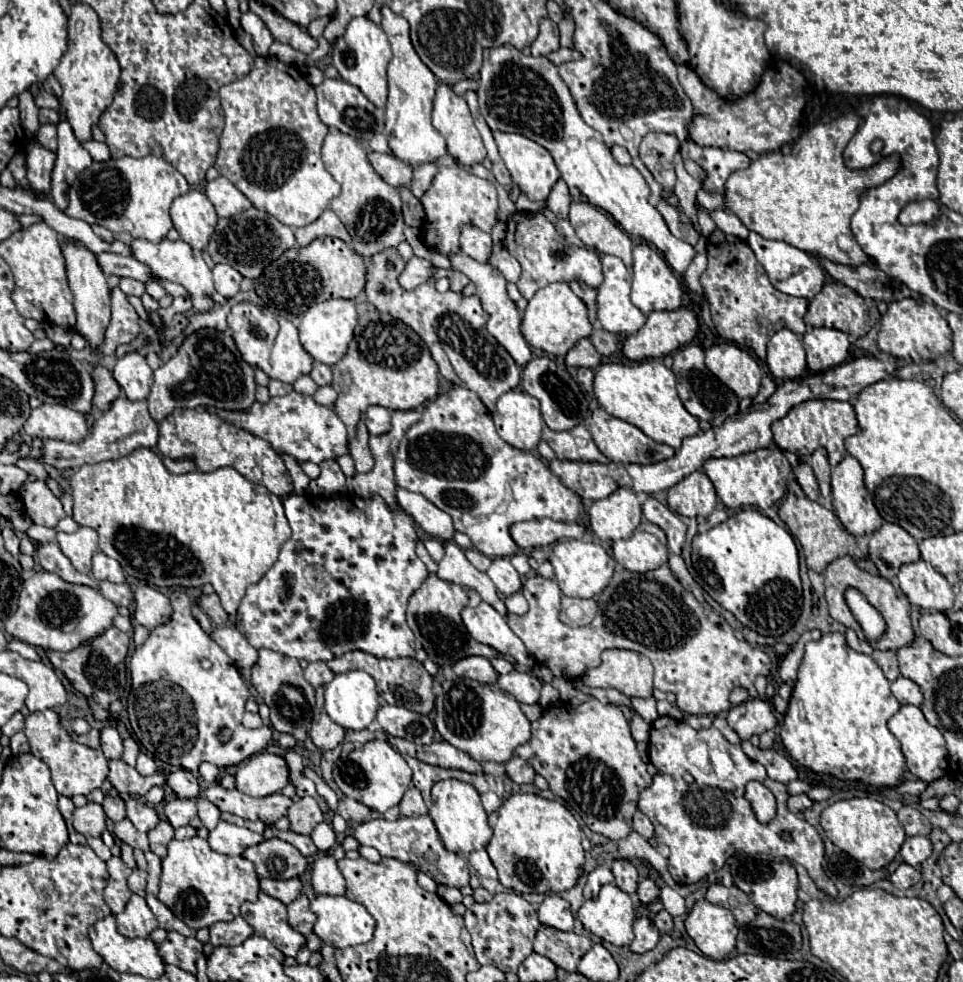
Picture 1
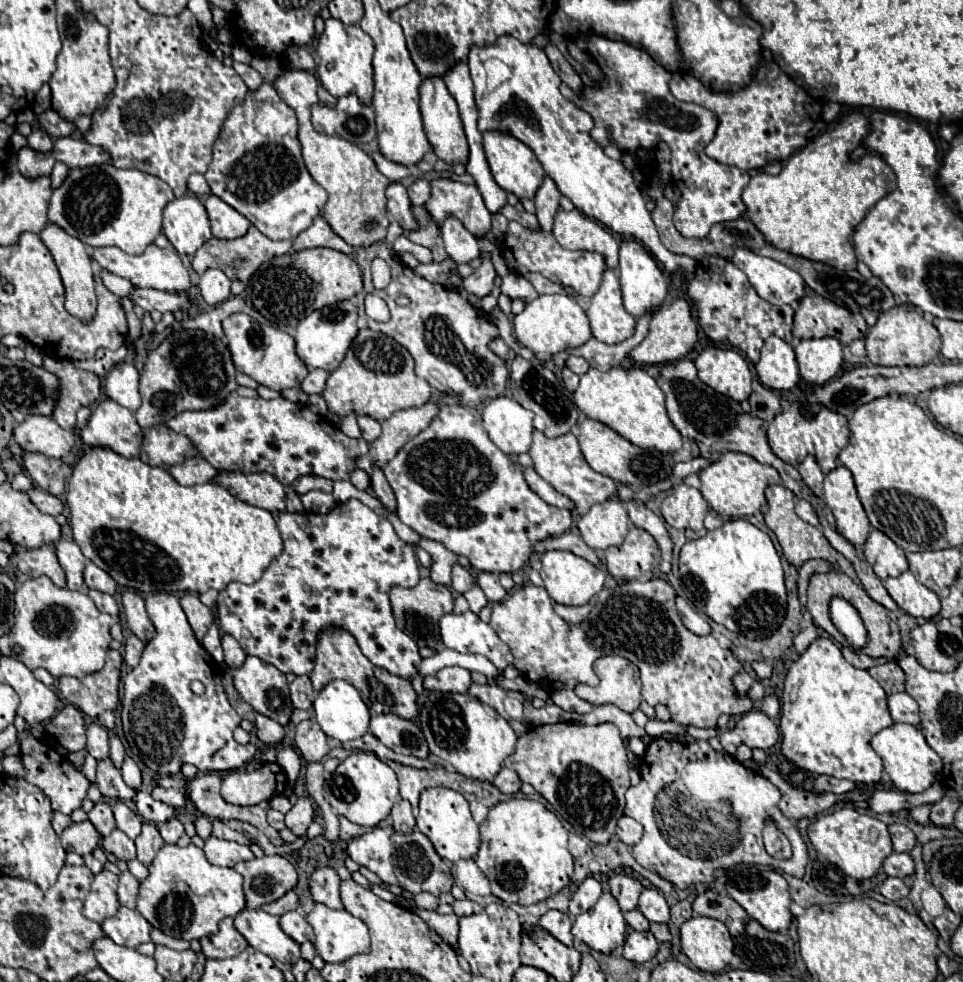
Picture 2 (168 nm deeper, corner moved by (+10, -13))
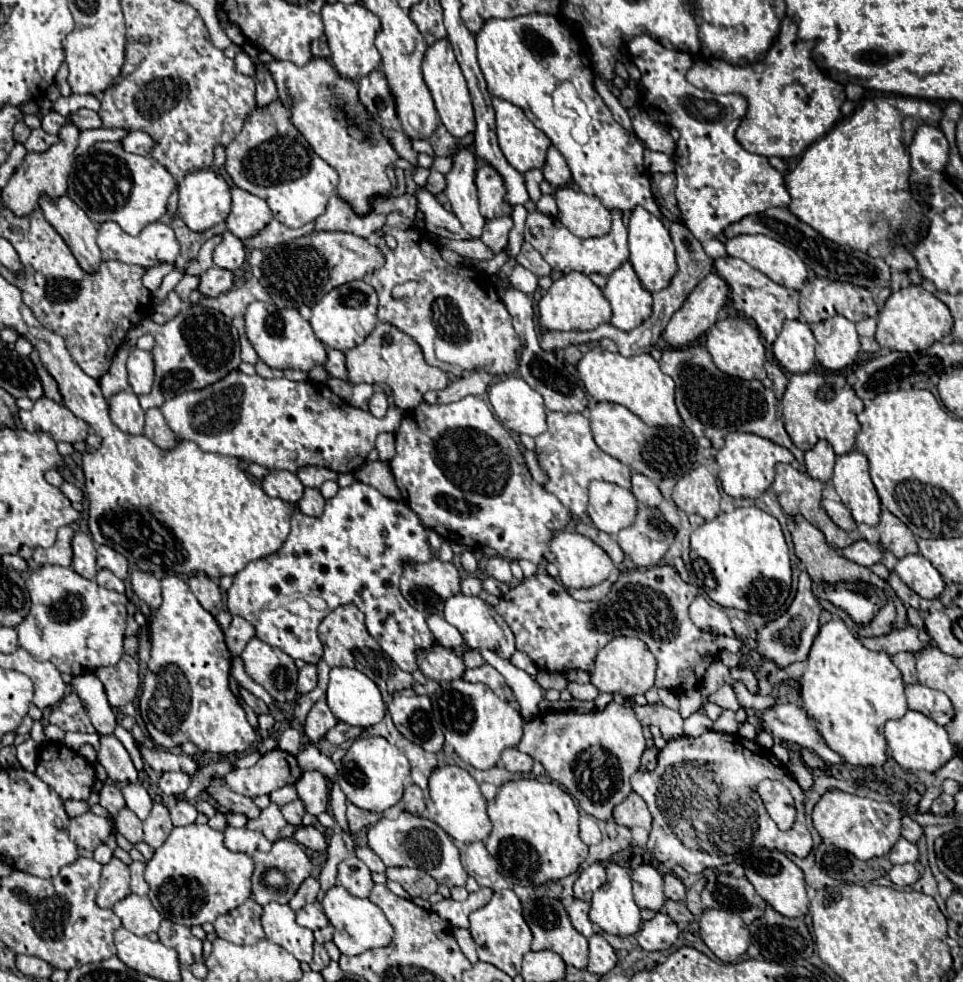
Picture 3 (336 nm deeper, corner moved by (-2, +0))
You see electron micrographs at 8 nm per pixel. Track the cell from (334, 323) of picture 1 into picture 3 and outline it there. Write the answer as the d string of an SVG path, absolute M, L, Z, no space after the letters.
M351 281L333 291L329 291L315 307L311 317L311 327L315 337L327 349L347 351L365 341L365 337L377 325L377 293L365 281Z

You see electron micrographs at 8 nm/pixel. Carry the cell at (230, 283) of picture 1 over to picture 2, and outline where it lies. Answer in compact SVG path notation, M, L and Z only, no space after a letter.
M209 268L201 280L199 280L199 290L201 290L201 296L205 298L207 304L215 306L223 300L229 298L231 294L231 280L225 276L223 270L217 270L217 268Z

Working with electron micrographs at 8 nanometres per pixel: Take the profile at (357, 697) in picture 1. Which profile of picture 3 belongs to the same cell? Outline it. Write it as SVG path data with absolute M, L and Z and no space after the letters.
M333 667L329 673L329 689L327 689L327 703L331 713L349 725L355 727L371 727L385 717L385 703L381 699L379 687L361 671L351 667Z

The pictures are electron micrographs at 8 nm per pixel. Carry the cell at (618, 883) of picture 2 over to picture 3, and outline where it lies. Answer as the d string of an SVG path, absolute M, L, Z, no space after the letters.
M639 865L633 869L633 895L639 907L659 911L665 903L661 873L651 865Z

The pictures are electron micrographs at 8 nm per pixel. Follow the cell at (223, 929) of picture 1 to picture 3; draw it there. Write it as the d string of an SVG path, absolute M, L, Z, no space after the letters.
M247 899L243 905L221 915L213 923L215 933L221 939L235 945L253 945L265 937L259 921L261 913L263 913L263 907L257 905L253 899Z

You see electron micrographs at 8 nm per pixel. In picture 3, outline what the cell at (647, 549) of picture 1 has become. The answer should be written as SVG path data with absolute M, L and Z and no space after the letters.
M639 505L639 511L637 511L637 519L631 527L623 529L617 533L617 543L619 547L623 549L623 553L627 557L631 557L631 561L637 565L637 567L651 567L651 565L657 565L661 561L661 557L667 553L669 545L673 541L673 527L665 521L663 513L659 509L653 509L653 507L645 507L645 505Z

